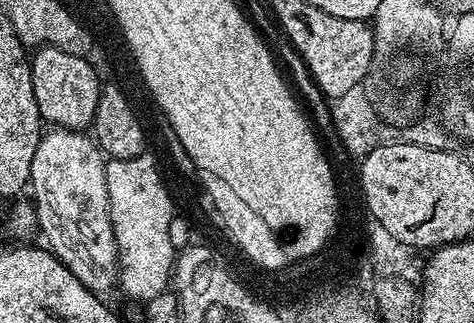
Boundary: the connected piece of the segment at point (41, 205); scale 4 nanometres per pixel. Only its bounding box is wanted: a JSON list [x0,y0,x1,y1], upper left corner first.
[29,128,118,295]

